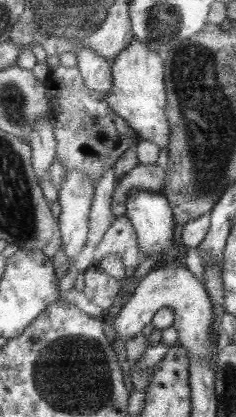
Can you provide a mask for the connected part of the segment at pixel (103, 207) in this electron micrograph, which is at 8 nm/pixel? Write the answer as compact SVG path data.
M114 165L114 168L104 173L96 185L95 198L89 217L89 238L84 249L81 249L79 256L75 259L75 264L60 280L60 290L64 293L74 291L74 283L82 275L82 271L87 271L90 266L96 265L95 255L100 242L117 218L112 209L113 193L117 188L116 178Z

